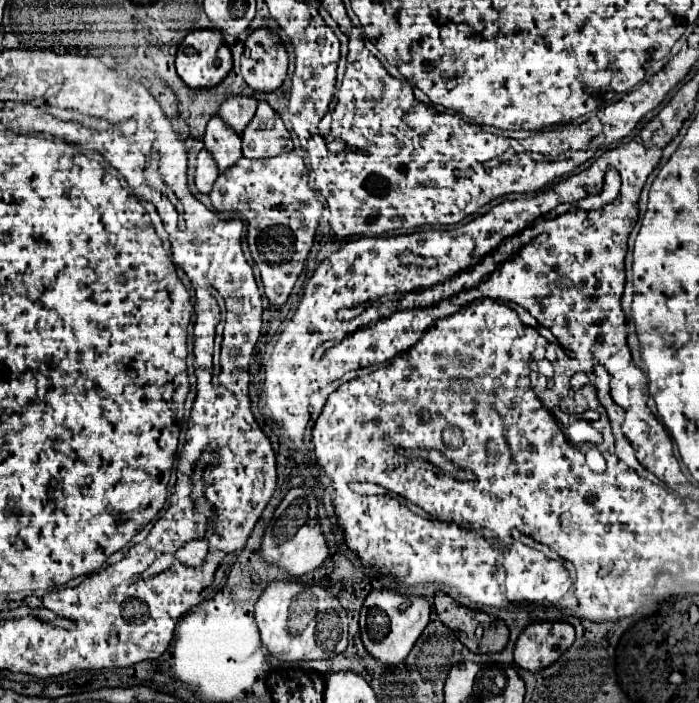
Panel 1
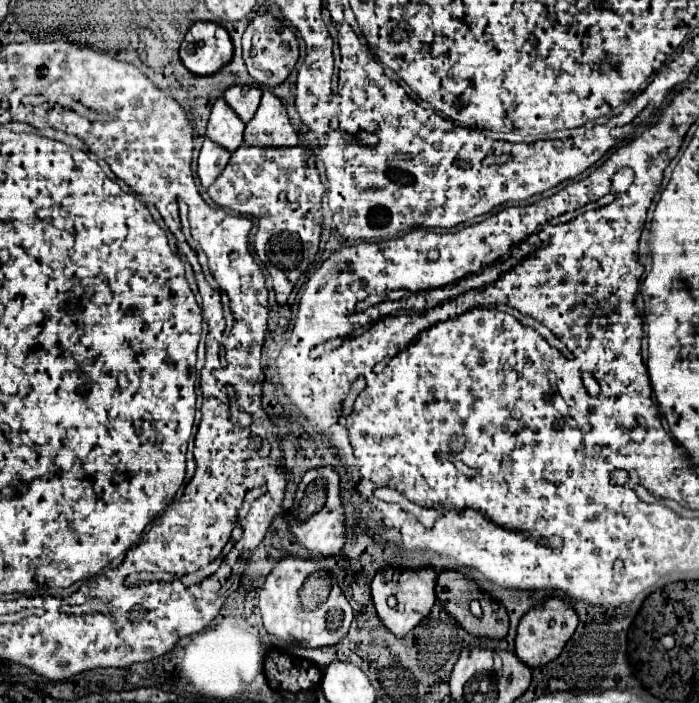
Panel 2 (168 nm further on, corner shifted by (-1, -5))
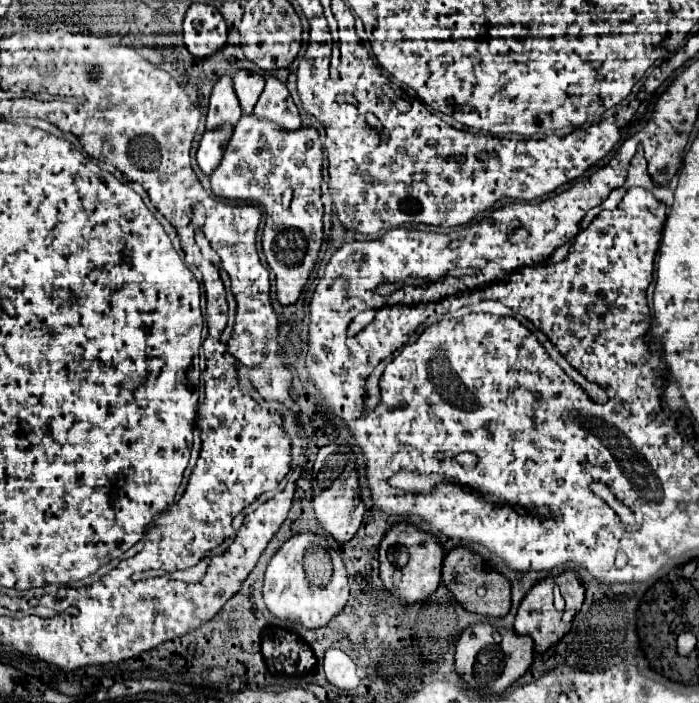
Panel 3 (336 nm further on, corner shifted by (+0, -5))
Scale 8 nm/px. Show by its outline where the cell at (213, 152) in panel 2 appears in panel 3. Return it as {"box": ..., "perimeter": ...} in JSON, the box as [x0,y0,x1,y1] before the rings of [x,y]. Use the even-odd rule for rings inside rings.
{"box":[197,124,233,174],"perimeter":[[[223,124],[215,130],[207,130],[199,142],[197,150],[197,162],[205,174],[211,174],[217,164],[221,162],[221,156],[225,152],[225,144],[229,144],[229,136],[233,134],[231,124]]]}

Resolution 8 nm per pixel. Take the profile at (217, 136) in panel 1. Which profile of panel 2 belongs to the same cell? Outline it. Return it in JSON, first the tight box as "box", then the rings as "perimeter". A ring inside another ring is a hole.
{"box":[206,96,244,154],"perimeter":[[[220,96],[214,102],[206,136],[232,154],[242,144],[242,134],[244,134],[244,122],[238,120],[238,116],[232,112],[232,108]]]}

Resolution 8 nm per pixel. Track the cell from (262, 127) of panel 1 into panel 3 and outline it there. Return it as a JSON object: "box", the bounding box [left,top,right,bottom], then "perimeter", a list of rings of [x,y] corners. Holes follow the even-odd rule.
{"box":[253,76,301,128],"perimeter":[[[275,76],[267,78],[265,90],[259,96],[259,102],[253,110],[255,116],[263,116],[267,120],[273,120],[275,124],[281,124],[285,128],[301,128],[299,110],[287,90],[287,86],[277,80]]]}

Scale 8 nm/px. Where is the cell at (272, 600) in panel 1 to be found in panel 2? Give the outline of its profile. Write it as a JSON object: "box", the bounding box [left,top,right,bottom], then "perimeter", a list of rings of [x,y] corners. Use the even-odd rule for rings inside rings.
{"box":[260,556,352,648],"perimeter":[[[288,556],[276,564],[276,568],[268,574],[266,584],[260,592],[260,612],[262,612],[264,628],[268,630],[268,634],[284,642],[296,642],[304,648],[334,646],[348,634],[352,622],[352,608],[344,598],[342,590],[338,586],[332,586],[326,602],[322,602],[316,610],[304,610],[298,598],[298,590],[304,586],[310,574],[312,574],[310,560],[298,560]]]}

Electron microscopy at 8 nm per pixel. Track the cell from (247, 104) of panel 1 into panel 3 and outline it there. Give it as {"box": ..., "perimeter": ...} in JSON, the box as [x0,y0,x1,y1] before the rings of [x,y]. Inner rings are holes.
{"box":[233,70,265,114],"perimeter":[[[239,70],[233,76],[233,82],[235,82],[235,92],[237,92],[237,98],[241,102],[243,114],[253,112],[259,96],[263,92],[265,78],[261,74],[255,74],[255,72],[249,72],[249,70]]]}

